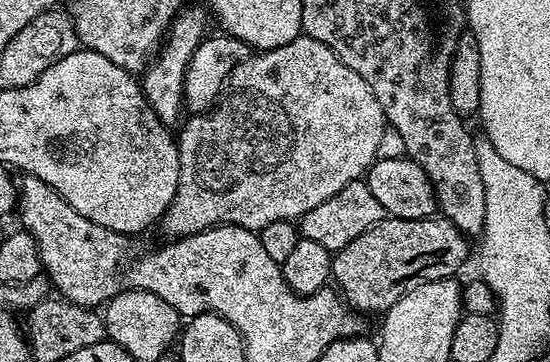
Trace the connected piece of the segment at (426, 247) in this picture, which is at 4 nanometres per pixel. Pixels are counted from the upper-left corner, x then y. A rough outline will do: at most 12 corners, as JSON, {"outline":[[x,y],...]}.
{"outline":[[385,216],[334,251],[348,306],[385,312],[450,279],[464,234],[442,216]]}

